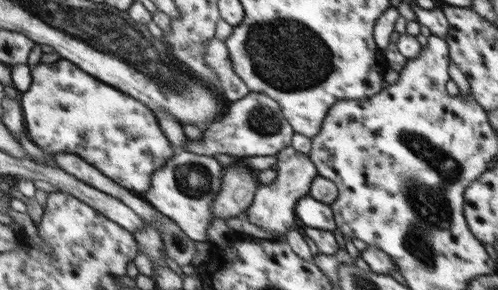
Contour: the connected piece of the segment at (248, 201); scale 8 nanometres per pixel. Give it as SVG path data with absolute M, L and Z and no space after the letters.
M241 160L226 167L222 178L222 188L214 198L211 212L215 218L235 218L253 204L253 194L257 190L257 178L253 170Z

